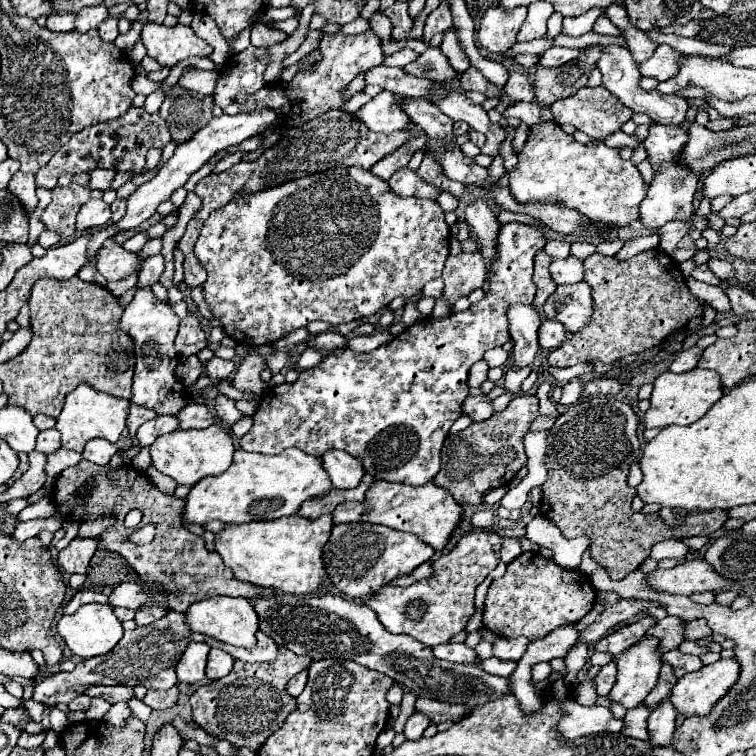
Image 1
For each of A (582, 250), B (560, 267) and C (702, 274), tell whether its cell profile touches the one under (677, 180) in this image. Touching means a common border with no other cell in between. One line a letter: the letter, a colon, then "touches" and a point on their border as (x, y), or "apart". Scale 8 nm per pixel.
A: apart
B: apart
C: apart

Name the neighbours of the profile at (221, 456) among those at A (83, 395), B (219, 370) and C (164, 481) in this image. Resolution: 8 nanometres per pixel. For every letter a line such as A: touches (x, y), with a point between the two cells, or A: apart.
A: apart
B: apart
C: touches (165, 474)

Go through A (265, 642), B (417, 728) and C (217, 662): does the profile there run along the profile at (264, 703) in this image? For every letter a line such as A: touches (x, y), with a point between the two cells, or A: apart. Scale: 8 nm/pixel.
A: touches (259, 662)
B: apart
C: touches (226, 674)

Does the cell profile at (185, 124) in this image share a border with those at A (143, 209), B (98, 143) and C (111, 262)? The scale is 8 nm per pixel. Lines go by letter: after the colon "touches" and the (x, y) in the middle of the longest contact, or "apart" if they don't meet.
A: touches (197, 131)
B: touches (166, 124)
C: apart

